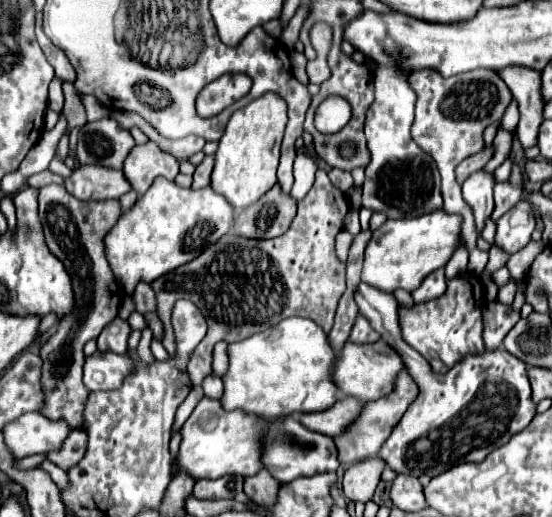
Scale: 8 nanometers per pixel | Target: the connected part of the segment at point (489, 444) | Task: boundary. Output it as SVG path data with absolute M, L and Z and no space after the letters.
M360 283L356 303L360 315L366 315L382 339L400 351L406 369L418 379L420 387L418 401L410 405L378 453L378 459L390 469L402 475L420 477L432 467L434 475L440 475L458 463L482 461L490 451L504 445L532 421L536 403L530 399L526 365L506 349L466 355L446 375L438 375L418 351L402 341L398 327L398 301L392 293Z

